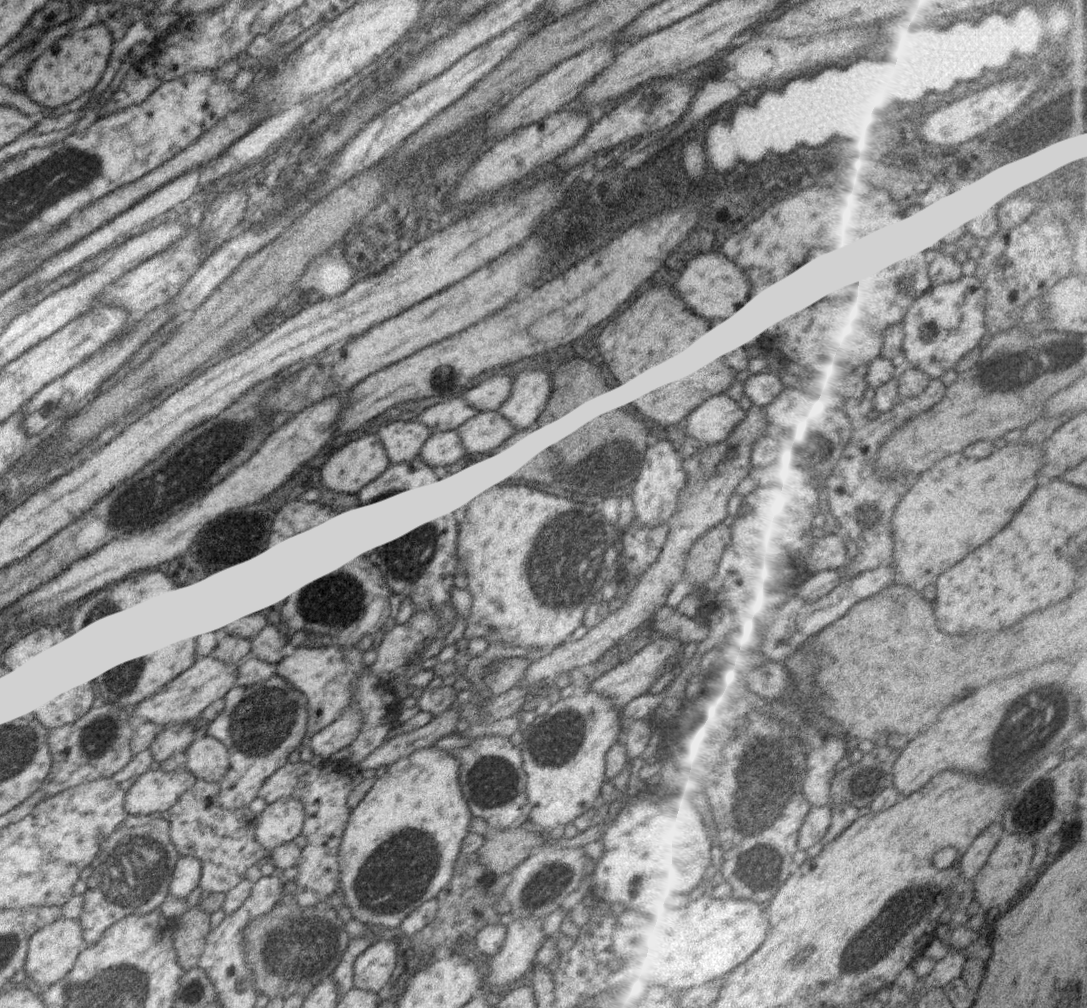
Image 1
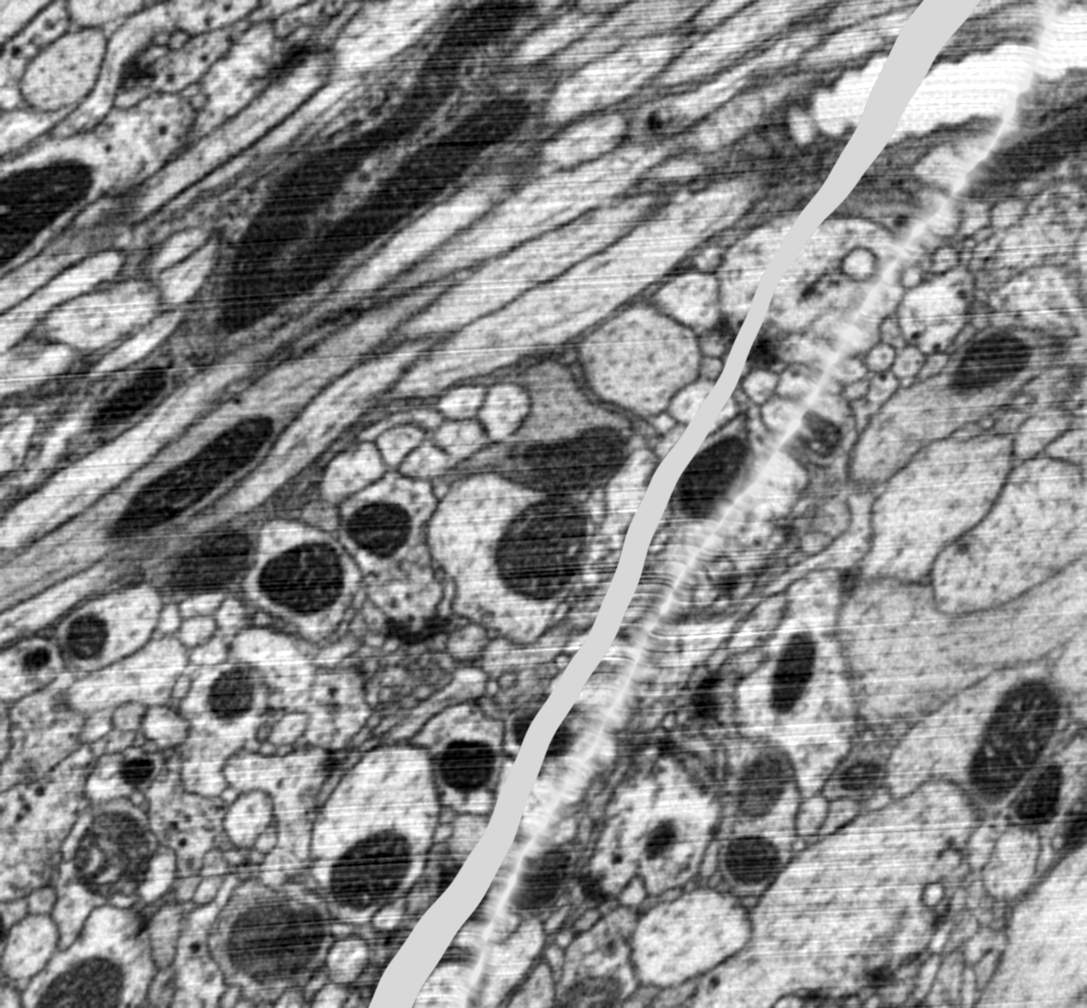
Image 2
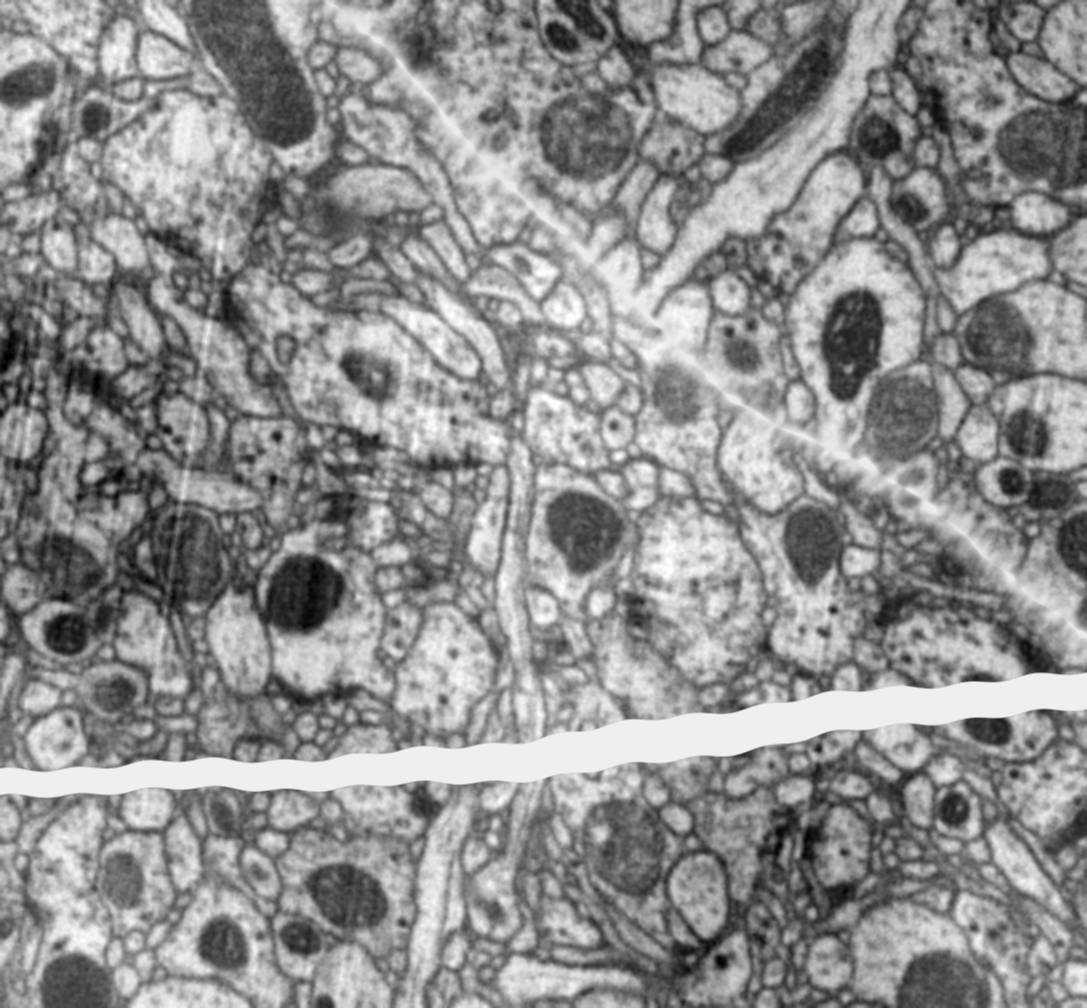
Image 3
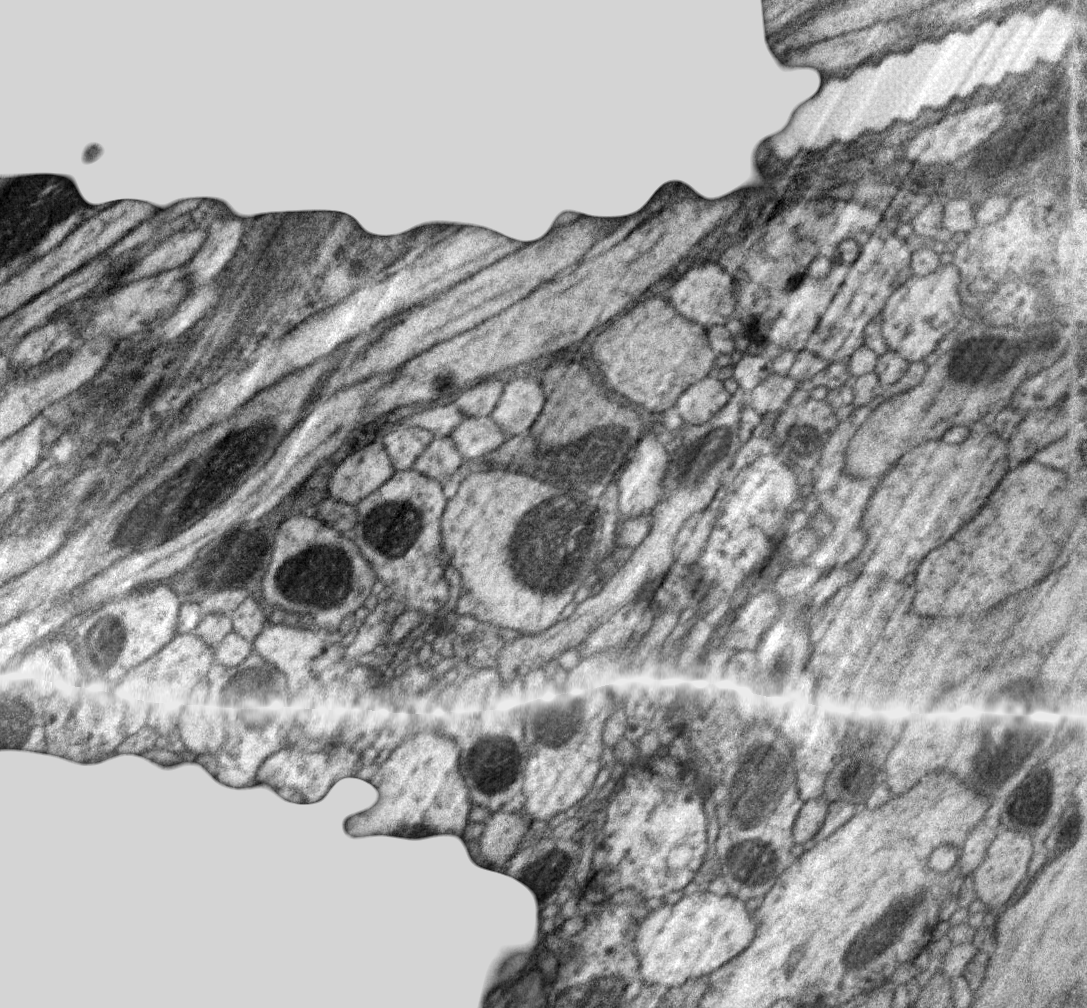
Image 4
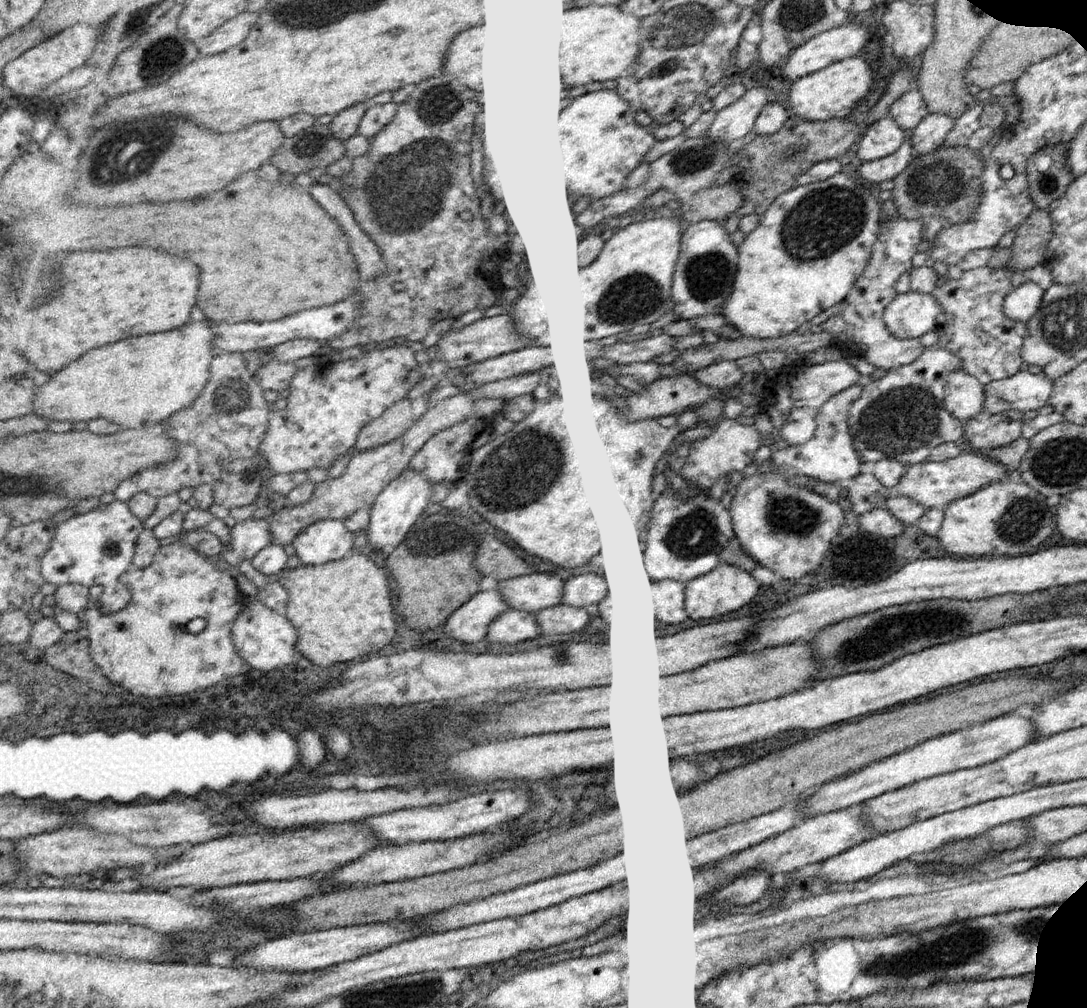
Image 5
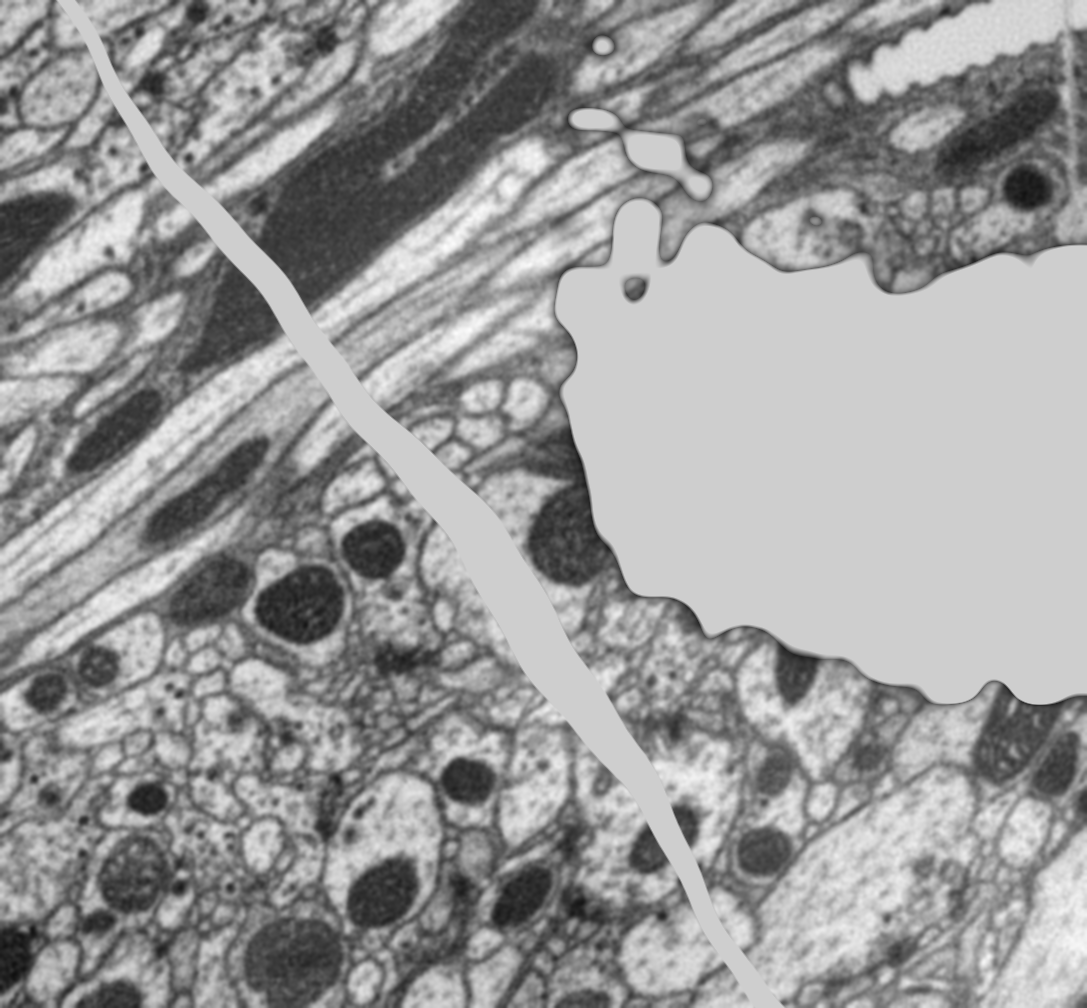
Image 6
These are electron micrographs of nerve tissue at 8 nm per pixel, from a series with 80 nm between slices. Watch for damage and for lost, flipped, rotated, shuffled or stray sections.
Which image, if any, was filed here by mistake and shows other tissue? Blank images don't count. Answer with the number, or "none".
3

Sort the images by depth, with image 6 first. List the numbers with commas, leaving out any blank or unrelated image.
6, 2, 4, 1, 5

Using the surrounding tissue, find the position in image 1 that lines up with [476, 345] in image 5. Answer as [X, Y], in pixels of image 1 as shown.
[656, 657]

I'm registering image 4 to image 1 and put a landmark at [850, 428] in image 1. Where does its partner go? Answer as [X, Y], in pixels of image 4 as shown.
[832, 417]

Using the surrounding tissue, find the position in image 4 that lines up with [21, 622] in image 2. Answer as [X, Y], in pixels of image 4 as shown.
[37, 625]

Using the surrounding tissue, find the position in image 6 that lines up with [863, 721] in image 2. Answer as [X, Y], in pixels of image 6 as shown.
[875, 700]

